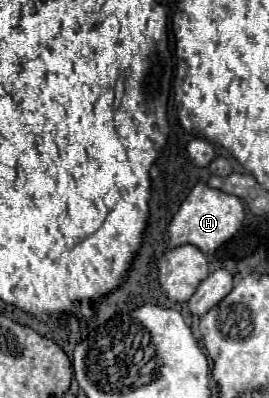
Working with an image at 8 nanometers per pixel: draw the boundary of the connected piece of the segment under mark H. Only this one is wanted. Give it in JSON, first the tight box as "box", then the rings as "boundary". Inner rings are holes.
{"box":[168,183,244,253],"boundary":[[[196,183],[168,227],[170,233],[168,247],[178,247],[188,243],[198,247],[202,253],[214,253],[220,245],[230,241],[238,233],[242,221],[244,221],[244,205],[238,197],[212,189],[206,183]]]}

